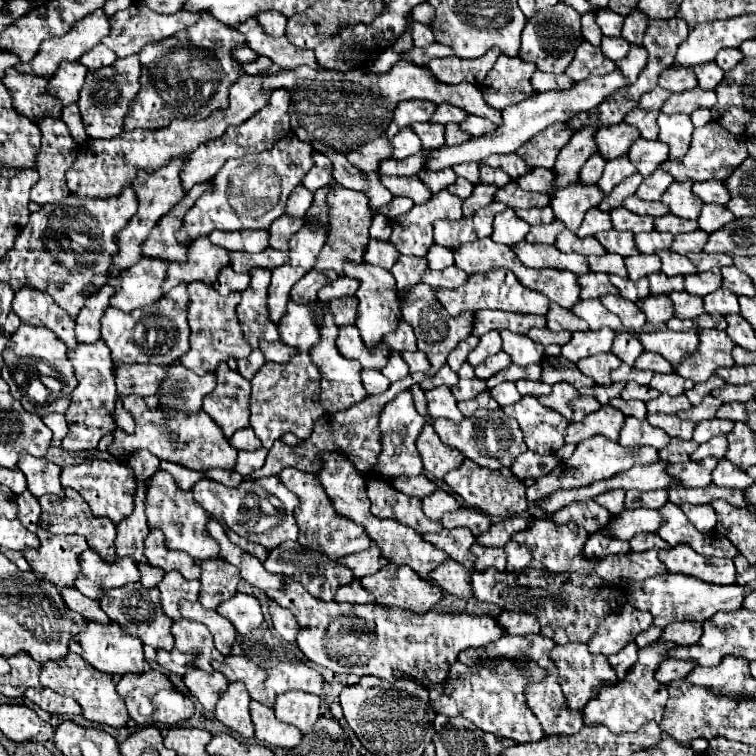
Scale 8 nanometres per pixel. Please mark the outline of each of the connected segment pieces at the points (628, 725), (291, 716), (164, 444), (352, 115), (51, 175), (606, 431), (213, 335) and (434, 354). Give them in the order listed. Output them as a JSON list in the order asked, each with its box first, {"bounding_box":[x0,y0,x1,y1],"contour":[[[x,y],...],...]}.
[{"bounding_box":[583,640,675,734],"contour":[[[657,640],[651,646],[641,648],[639,660],[629,670],[629,676],[625,680],[619,680],[617,684],[613,684],[613,688],[601,688],[601,692],[593,700],[589,700],[589,704],[583,708],[583,722],[587,726],[603,724],[613,734],[635,732],[645,722],[651,722],[651,720],[661,722],[661,716],[663,716],[663,710],[667,704],[667,686],[663,682],[655,680],[655,672],[671,648],[675,648],[675,644],[665,642],[665,640]]]},{"bounding_box":[273,692,319,734],"contour":[[[285,692],[277,696],[273,710],[277,720],[293,724],[303,734],[309,734],[319,718],[319,696],[307,692]]]},{"bounding_box":[107,396,237,472],"contour":[[[127,396],[123,400],[123,406],[135,418],[135,432],[131,436],[125,436],[121,430],[113,432],[113,442],[109,444],[107,452],[117,460],[125,460],[129,454],[137,450],[149,450],[159,460],[169,460],[191,470],[201,470],[201,472],[211,468],[233,470],[233,464],[237,460],[237,450],[229,444],[221,428],[217,428],[217,424],[213,424],[213,420],[209,420],[209,416],[203,410],[199,410],[197,414],[189,412],[167,414],[163,406],[149,408],[141,396]]]},{"bounding_box":[263,62,501,208],"contour":[[[397,62],[387,74],[373,74],[365,70],[351,70],[349,74],[333,70],[313,70],[301,66],[297,70],[281,70],[277,74],[267,74],[263,82],[265,90],[287,88],[291,92],[291,120],[297,124],[297,138],[313,146],[313,150],[325,154],[333,162],[333,178],[343,188],[361,190],[369,196],[371,208],[381,208],[393,198],[391,192],[381,184],[377,172],[361,172],[347,162],[347,154],[369,140],[381,136],[391,118],[393,110],[401,100],[433,100],[435,104],[457,104],[467,114],[483,116],[493,124],[501,124],[501,112],[489,108],[481,90],[475,84],[441,84],[429,68],[421,68],[409,62]]]},{"bounding_box":[31,118,79,204],"contour":[[[43,118],[37,122],[39,130],[41,130],[41,150],[37,154],[37,172],[41,176],[41,180],[33,186],[31,190],[31,200],[37,204],[51,204],[51,202],[59,202],[65,196],[69,196],[69,190],[65,188],[65,168],[69,168],[69,164],[73,164],[73,156],[77,156],[79,146],[73,142],[65,122],[61,118]]]},{"bounding_box":[567,406,625,444],"contour":[[[601,406],[597,412],[585,416],[581,422],[575,422],[567,428],[567,444],[579,444],[591,436],[605,436],[613,442],[619,440],[619,432],[623,426],[625,416],[621,414],[621,410],[613,408],[613,406]]]},{"bounding_box":[181,284,253,376],"contour":[[[189,284],[187,294],[189,294],[191,350],[185,356],[181,356],[181,364],[185,364],[185,368],[203,376],[205,372],[215,372],[215,368],[221,362],[227,362],[229,358],[241,360],[253,352],[253,348],[249,348],[249,344],[243,338],[237,312],[235,312],[241,294],[233,292],[229,296],[221,296],[213,292],[213,286],[205,286],[205,284]]]},{"bounding_box":[401,284,473,376],"contour":[[[417,284],[413,288],[413,292],[417,292],[417,296],[413,296],[413,300],[409,300],[409,304],[403,304],[401,308],[401,316],[405,322],[409,322],[415,330],[415,336],[417,336],[417,346],[419,350],[429,358],[431,362],[431,368],[425,372],[427,376],[433,376],[447,360],[449,352],[461,342],[465,340],[467,336],[471,336],[471,330],[473,330],[473,312],[463,312],[461,316],[457,318],[451,318],[451,316],[445,316],[445,308],[441,308],[441,304],[437,304],[437,300],[433,300],[433,292],[435,288],[429,288],[427,284]]]}]

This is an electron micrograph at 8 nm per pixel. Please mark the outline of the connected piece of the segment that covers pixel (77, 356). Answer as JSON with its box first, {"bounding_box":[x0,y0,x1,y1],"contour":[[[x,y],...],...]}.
{"bounding_box":[63,340,115,450],"contour":[[[97,340],[97,344],[79,344],[77,348],[71,348],[67,352],[67,358],[71,360],[77,376],[77,388],[71,392],[71,404],[65,412],[69,432],[63,438],[65,450],[95,450],[99,440],[105,434],[111,434],[115,430],[111,412],[115,408],[115,376],[113,376],[113,362],[109,356],[109,348],[105,348],[103,340]]]}

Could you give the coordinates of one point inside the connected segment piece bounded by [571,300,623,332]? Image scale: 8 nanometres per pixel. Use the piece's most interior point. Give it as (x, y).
(593, 312)

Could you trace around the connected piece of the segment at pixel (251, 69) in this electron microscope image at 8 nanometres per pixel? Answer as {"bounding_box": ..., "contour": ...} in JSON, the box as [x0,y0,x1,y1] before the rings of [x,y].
{"bounding_box":[242,56,273,75],"contour":[[[259,56],[257,60],[249,63],[242,64],[243,70],[250,75],[255,75],[258,73],[267,73],[271,68],[273,62],[265,56]]]}

